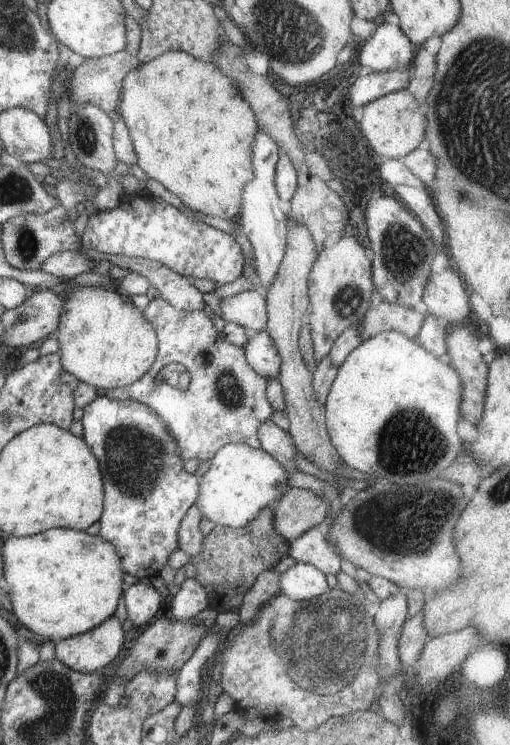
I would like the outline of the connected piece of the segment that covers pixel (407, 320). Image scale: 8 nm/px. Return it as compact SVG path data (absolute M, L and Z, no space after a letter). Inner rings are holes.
M382 301L371 305L358 321L358 334L365 341L383 332L398 331L413 339L420 332L424 318L411 307Z

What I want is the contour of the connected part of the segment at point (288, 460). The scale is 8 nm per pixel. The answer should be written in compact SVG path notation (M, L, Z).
M266 420L258 429L261 449L274 457L282 465L287 475L292 475L297 468L298 450L289 432L284 431L271 420Z

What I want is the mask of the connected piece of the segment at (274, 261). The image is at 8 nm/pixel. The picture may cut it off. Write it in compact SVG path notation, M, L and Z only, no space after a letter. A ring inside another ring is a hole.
M258 129L258 134L252 144L254 178L244 186L242 208L235 221L242 227L243 234L246 234L252 245L257 286L258 290L263 293L272 286L272 282L278 274L287 244L288 218L278 204L281 198L278 196L275 185L276 164L280 156L280 146L270 136L266 136L264 130Z

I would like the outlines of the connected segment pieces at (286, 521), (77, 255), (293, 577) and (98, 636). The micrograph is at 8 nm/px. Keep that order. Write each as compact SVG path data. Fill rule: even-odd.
M289 487L274 506L274 530L288 543L314 526L323 526L330 502L310 489Z
M64 251L64 252L56 252L56 254L52 254L40 268L42 271L48 274L54 274L54 276L58 276L58 278L66 278L72 279L78 274L84 273L93 273L96 272L93 267L95 267L95 260L90 258L85 252L82 251Z
M297 563L280 573L280 593L292 600L310 600L328 590L326 574L311 564Z
M112 616L84 634L55 643L55 658L75 671L101 671L120 654L124 632L118 618Z

